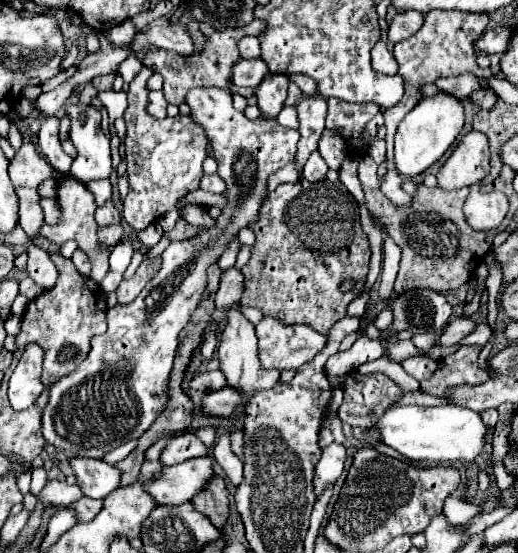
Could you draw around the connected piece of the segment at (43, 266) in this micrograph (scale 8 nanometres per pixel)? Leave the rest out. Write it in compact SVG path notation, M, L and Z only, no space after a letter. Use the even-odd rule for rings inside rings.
M33 243L27 247L27 255L29 255L29 263L27 263L28 276L43 289L51 289L57 281L57 269L53 265L53 261L49 259L49 253L35 247ZM33 257L39 259L33 263Z

